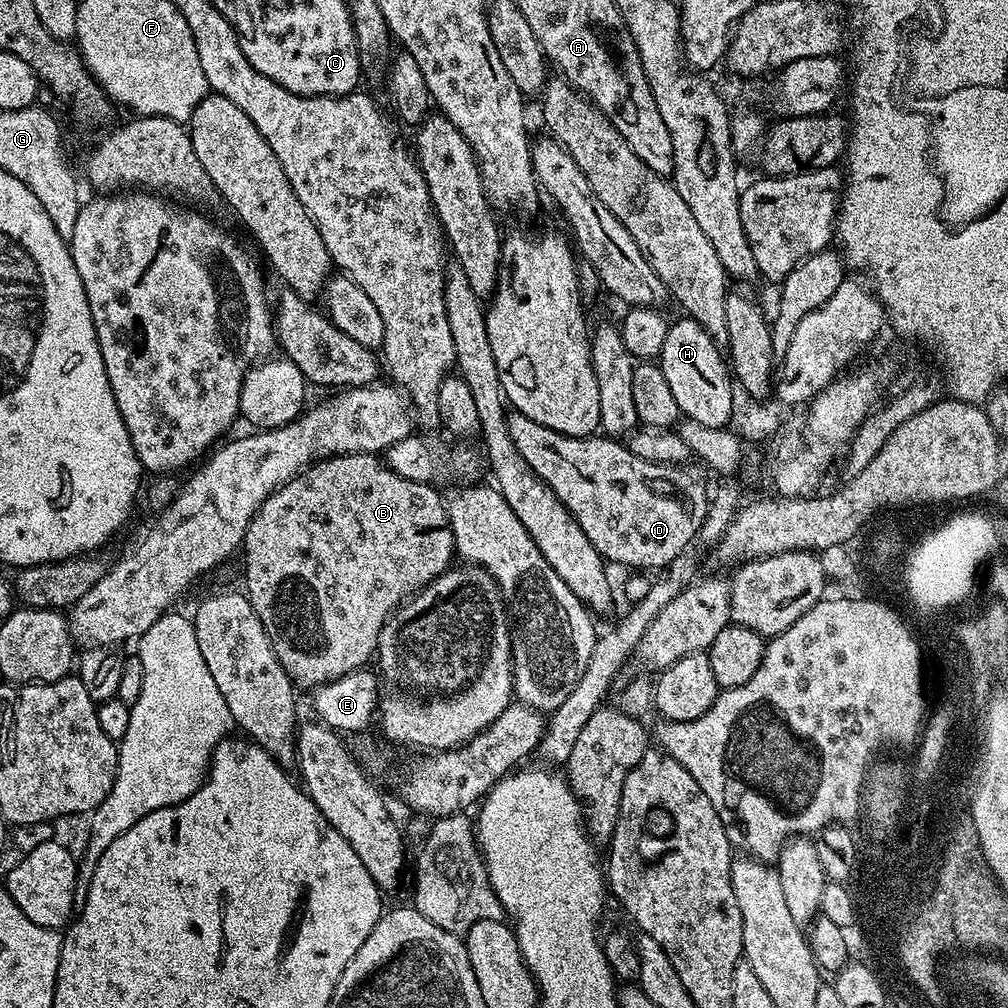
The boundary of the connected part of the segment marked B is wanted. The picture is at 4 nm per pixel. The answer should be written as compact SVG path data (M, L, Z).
M350 452L346 456L329 456L327 460L318 460L304 469L299 476L283 484L277 492L270 494L266 502L254 514L250 526L244 535L242 556L244 552L244 584L250 606L262 622L278 662L286 670L297 689L315 690L329 680L337 680L346 674L363 669L368 659L376 656L376 647L380 641L380 631L388 617L410 596L416 595L434 578L448 571L454 560L456 543L452 537L452 527L448 521L448 509L443 495L440 496L431 484L419 484L402 478L396 471L382 462L381 457L366 452Z

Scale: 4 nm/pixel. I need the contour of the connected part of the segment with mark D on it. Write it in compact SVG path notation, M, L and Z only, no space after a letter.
M515 410L507 413L508 430L518 454L530 462L530 470L550 486L570 510L574 522L582 526L582 534L594 542L594 550L603 556L609 565L625 564L628 570L648 570L644 568L667 569L674 558L689 551L690 542L697 539L697 532L703 524L709 503L708 488L700 480L698 473L688 466L658 464L636 457L623 443L603 434L591 436L567 436L558 430L550 430L534 418Z

